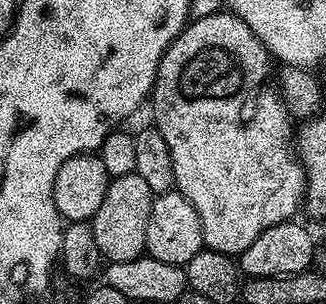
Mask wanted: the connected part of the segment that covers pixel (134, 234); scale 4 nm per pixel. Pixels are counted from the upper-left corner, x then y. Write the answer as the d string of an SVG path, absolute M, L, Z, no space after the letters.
M138 174L120 176L111 181L109 188L106 189L104 204L100 204L100 208L92 220L96 248L107 263L136 260L146 254L148 216L152 212L155 197L148 188L148 183L140 180Z

